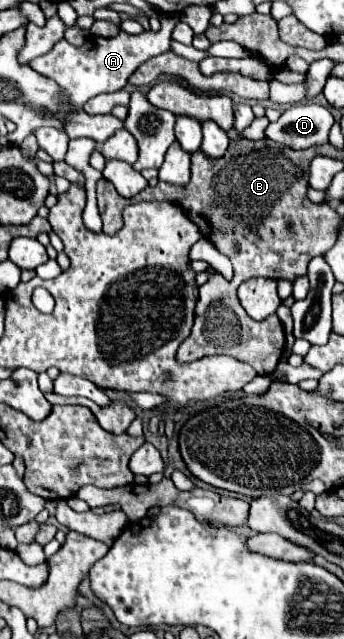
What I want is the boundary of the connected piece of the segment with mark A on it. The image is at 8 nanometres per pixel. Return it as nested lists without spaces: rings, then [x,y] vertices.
[[[161,16],[161,30],[159,32],[143,32],[137,36],[131,36],[127,32],[119,32],[113,38],[101,38],[101,36],[91,36],[87,38],[87,42],[83,46],[73,46],[67,40],[59,40],[51,52],[47,52],[45,56],[35,58],[29,66],[55,80],[61,82],[61,90],[69,92],[69,98],[73,104],[83,106],[91,96],[97,96],[101,92],[115,92],[121,90],[129,76],[149,58],[159,56],[163,52],[169,50],[171,44],[171,32],[173,26],[177,24],[177,16]]]

